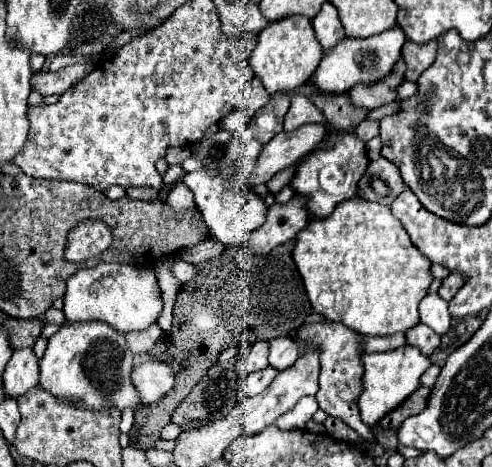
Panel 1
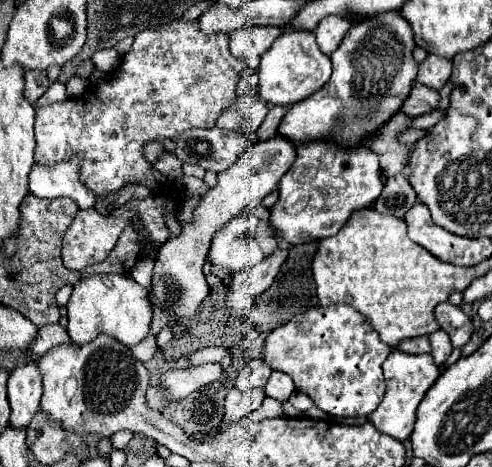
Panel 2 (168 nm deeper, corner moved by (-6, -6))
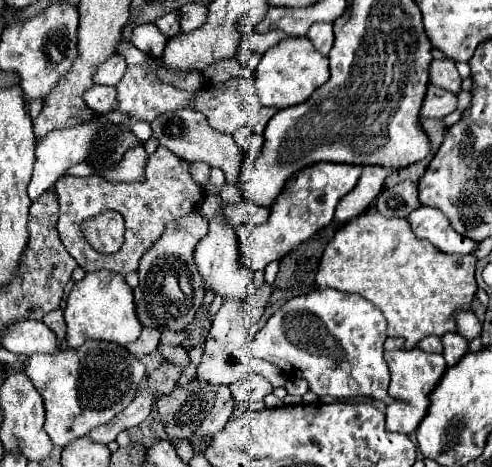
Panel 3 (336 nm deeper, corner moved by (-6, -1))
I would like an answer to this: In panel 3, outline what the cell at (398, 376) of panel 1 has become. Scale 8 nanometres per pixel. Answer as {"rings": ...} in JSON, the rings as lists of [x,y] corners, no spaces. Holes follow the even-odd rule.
{"rings":[[[387,339],[385,341],[385,351],[383,357],[389,365],[391,371],[391,381],[389,381],[389,395],[395,397],[397,403],[391,403],[385,407],[385,417],[387,417],[387,431],[399,431],[399,433],[413,433],[423,417],[429,411],[429,395],[435,389],[435,385],[441,381],[447,363],[443,355],[439,353],[425,353],[421,349],[401,349],[397,339]]]}

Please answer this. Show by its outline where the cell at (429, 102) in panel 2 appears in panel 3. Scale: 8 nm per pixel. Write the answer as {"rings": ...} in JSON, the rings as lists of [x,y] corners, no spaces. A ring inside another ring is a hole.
{"rings":[[[429,85],[421,117],[447,117],[457,109],[457,95],[451,95],[449,91],[443,91],[435,85]]]}

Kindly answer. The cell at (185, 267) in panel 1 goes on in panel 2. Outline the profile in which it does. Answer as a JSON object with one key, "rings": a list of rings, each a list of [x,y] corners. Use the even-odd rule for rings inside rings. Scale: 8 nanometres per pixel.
{"rings":[[[275,136],[267,142],[251,144],[227,172],[219,174],[219,184],[205,198],[201,198],[191,226],[183,226],[181,236],[169,238],[157,254],[151,290],[163,310],[175,316],[191,316],[197,310],[197,306],[209,294],[209,284],[203,276],[203,262],[209,252],[211,236],[231,218],[235,218],[249,206],[257,206],[271,190],[275,190],[281,176],[291,168],[293,162],[295,146],[291,144],[291,140],[285,136]]]}

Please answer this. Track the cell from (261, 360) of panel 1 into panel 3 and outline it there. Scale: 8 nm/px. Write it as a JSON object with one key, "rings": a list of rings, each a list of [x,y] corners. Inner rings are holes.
{"rings":[[[251,375],[251,379],[233,383],[233,385],[229,385],[229,389],[235,399],[235,405],[243,407],[243,405],[251,405],[255,401],[263,401],[263,397],[273,391],[273,385],[267,379],[263,379],[261,375]]]}

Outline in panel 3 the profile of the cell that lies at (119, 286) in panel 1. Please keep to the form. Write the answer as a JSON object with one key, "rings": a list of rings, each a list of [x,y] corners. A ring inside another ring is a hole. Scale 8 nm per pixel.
{"rings":[[[107,269],[87,273],[69,293],[67,305],[63,309],[65,323],[67,323],[67,337],[65,345],[71,349],[81,347],[87,339],[97,341],[115,341],[119,345],[127,345],[135,341],[141,333],[139,319],[135,319],[135,305],[133,305],[133,291],[119,275],[113,275]]]}

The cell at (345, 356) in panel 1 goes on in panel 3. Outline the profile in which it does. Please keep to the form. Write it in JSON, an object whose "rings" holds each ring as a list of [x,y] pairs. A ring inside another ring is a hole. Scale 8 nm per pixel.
{"rings":[[[317,289],[307,295],[289,299],[275,315],[269,317],[263,329],[255,335],[251,343],[253,357],[265,359],[269,363],[279,365],[287,377],[301,377],[309,383],[309,389],[319,397],[331,395],[339,399],[347,397],[369,397],[373,401],[389,401],[387,383],[389,383],[389,367],[383,361],[383,343],[387,321],[383,313],[363,299],[361,295],[341,293],[337,289]]]}

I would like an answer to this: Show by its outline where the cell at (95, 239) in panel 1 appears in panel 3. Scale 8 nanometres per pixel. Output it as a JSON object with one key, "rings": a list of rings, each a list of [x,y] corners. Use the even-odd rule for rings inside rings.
{"rings":[[[159,147],[155,153],[147,157],[145,175],[141,181],[131,183],[117,183],[107,181],[99,175],[89,177],[63,177],[55,183],[55,193],[59,199],[59,219],[57,219],[57,231],[61,237],[61,243],[71,253],[71,257],[77,261],[79,267],[85,271],[97,271],[97,269],[109,269],[117,275],[125,277],[127,273],[135,271],[139,265],[141,255],[151,247],[155,239],[163,233],[165,225],[187,217],[203,199],[205,191],[199,183],[191,179],[191,163],[185,159],[179,159],[173,155],[167,147]],[[103,209],[119,211],[125,221],[125,241],[123,247],[115,253],[115,259],[107,259],[105,253],[95,251],[81,233],[81,221],[85,217],[93,217]],[[133,249],[133,251],[123,251]]]}

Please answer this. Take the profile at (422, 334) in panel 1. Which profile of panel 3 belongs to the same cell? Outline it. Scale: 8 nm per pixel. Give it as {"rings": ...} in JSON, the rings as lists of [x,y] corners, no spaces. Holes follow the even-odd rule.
{"rings":[[[457,333],[443,335],[443,347],[445,347],[443,357],[447,359],[447,365],[449,367],[457,365],[461,361],[461,357],[469,353],[469,341],[465,337],[457,335]]]}

